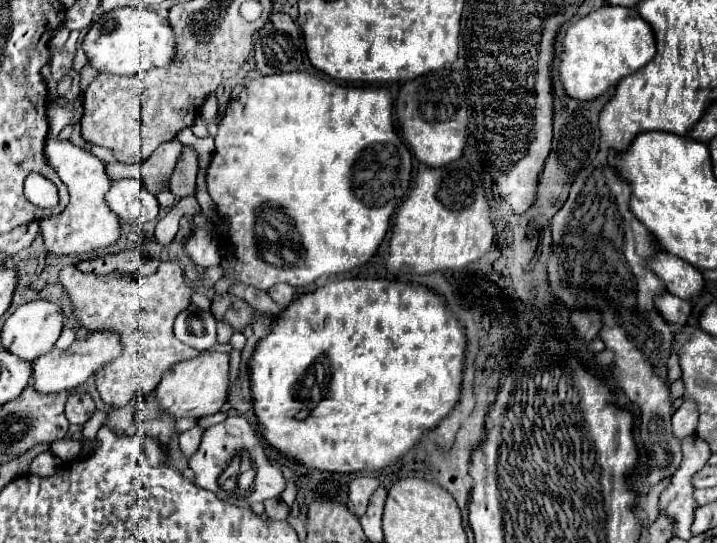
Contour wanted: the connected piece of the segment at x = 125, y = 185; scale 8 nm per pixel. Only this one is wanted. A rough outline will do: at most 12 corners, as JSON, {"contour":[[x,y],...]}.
{"contour":[[138,178],[114,180],[108,206],[130,224],[158,218]]}

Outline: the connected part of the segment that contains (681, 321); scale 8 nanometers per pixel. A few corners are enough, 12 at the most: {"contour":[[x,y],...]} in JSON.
{"contour":[[674,294],[656,298],[656,308],[668,322],[684,326],[690,302]]}

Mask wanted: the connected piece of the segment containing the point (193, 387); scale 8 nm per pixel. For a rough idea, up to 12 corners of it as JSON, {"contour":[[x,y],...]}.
{"contour":[[230,354],[182,360],[156,388],[168,414],[210,416],[228,402]]}

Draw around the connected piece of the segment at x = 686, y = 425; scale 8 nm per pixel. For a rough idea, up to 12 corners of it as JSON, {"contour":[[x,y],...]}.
{"contour":[[692,400],[672,416],[674,436],[686,438],[698,426],[698,406]]}

